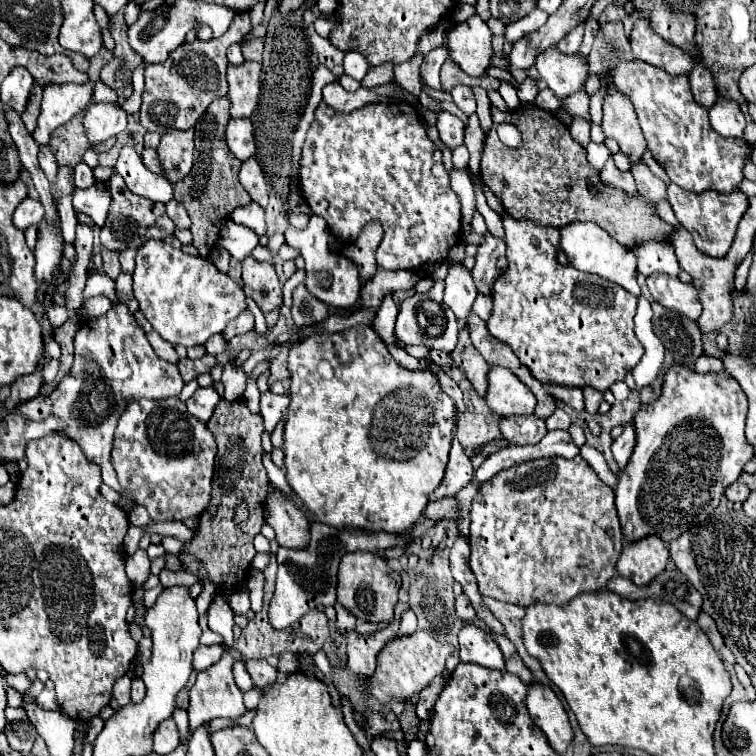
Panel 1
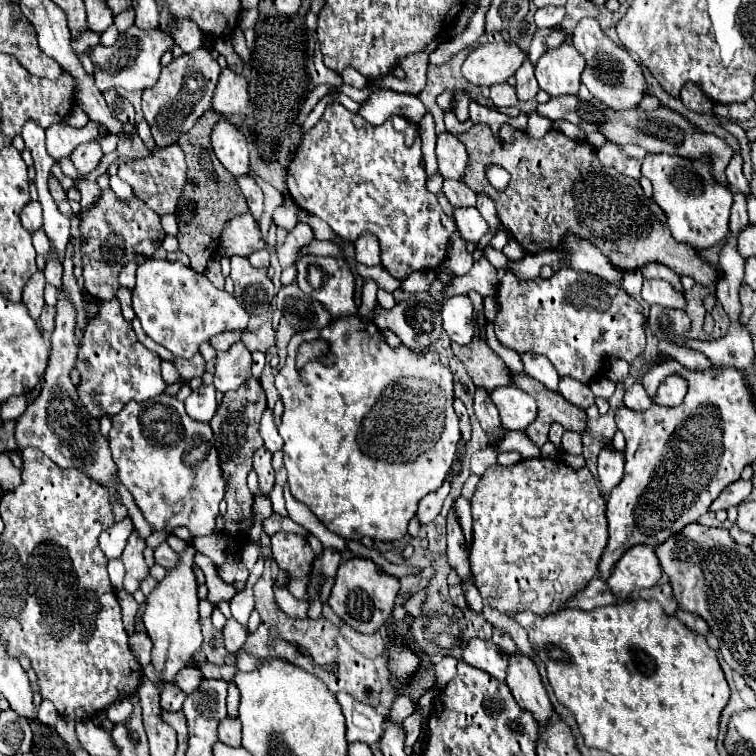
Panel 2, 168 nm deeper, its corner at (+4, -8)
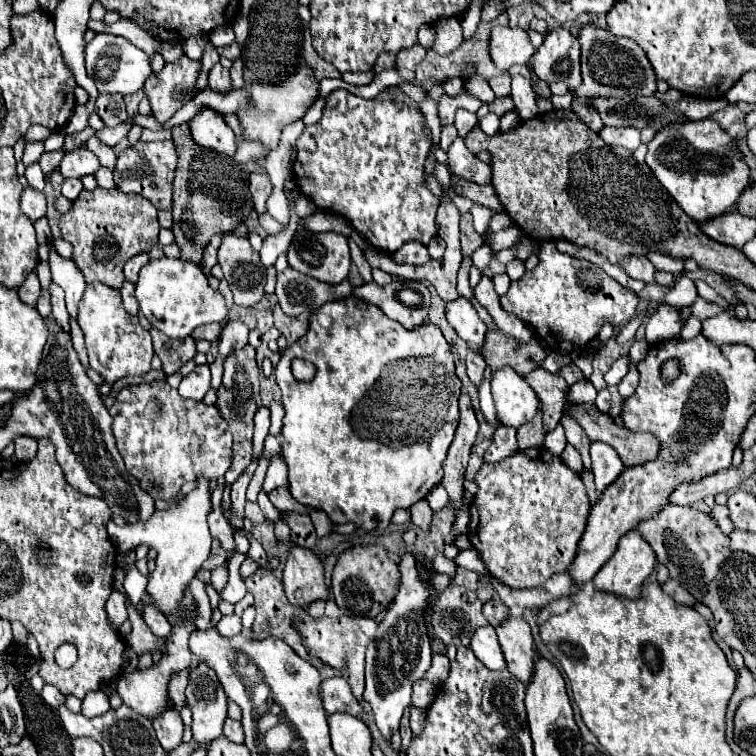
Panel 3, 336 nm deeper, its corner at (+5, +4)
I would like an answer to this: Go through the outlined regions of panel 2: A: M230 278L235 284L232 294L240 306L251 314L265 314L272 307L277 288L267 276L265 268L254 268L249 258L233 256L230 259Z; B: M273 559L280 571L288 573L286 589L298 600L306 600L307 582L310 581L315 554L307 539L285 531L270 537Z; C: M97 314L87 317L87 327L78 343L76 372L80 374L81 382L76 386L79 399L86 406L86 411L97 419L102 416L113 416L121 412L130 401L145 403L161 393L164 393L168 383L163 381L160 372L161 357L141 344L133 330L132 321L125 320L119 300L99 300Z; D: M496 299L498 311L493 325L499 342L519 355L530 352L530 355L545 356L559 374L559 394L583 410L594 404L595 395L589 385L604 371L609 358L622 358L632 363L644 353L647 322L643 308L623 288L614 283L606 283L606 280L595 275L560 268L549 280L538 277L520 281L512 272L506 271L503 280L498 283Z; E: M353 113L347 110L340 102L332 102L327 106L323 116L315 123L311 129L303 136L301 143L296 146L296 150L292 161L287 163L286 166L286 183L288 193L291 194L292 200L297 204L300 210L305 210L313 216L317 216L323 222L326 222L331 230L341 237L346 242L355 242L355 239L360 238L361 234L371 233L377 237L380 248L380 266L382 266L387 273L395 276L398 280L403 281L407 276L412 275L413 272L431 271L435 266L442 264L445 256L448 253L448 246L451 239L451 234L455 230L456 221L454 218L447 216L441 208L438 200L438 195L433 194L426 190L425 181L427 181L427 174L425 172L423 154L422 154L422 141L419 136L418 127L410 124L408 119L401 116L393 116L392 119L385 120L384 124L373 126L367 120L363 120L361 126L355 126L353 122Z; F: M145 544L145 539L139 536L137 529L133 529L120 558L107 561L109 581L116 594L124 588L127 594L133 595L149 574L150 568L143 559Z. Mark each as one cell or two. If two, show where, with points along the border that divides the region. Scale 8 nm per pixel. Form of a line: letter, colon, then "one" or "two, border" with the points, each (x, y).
A: one
B: one
C: one
D: two, border (560, 377), (569, 376), (579, 379), (588, 385)
E: one
F: two, border (120, 557), (124, 569), (123, 587)

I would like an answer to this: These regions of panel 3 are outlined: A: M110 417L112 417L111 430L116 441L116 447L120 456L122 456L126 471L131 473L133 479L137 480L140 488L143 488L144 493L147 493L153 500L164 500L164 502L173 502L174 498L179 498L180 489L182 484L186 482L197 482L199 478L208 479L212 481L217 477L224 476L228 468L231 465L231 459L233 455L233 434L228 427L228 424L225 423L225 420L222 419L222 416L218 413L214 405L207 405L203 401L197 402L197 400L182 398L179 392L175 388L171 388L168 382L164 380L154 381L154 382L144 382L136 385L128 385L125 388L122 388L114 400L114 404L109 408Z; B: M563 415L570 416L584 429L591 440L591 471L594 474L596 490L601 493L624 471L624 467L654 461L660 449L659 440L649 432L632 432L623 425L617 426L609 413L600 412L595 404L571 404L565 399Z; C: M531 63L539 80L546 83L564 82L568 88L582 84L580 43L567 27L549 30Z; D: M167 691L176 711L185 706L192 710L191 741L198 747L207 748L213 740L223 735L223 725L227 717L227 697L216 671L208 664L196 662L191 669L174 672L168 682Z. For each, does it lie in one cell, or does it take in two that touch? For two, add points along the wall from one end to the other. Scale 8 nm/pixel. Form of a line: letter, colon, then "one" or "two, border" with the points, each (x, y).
A: one
B: two, border (591, 442), (601, 441), (607, 443), (618, 454), (625, 466)
C: one
D: two, border (190, 669), (184, 691), (184, 703), (186, 705)

